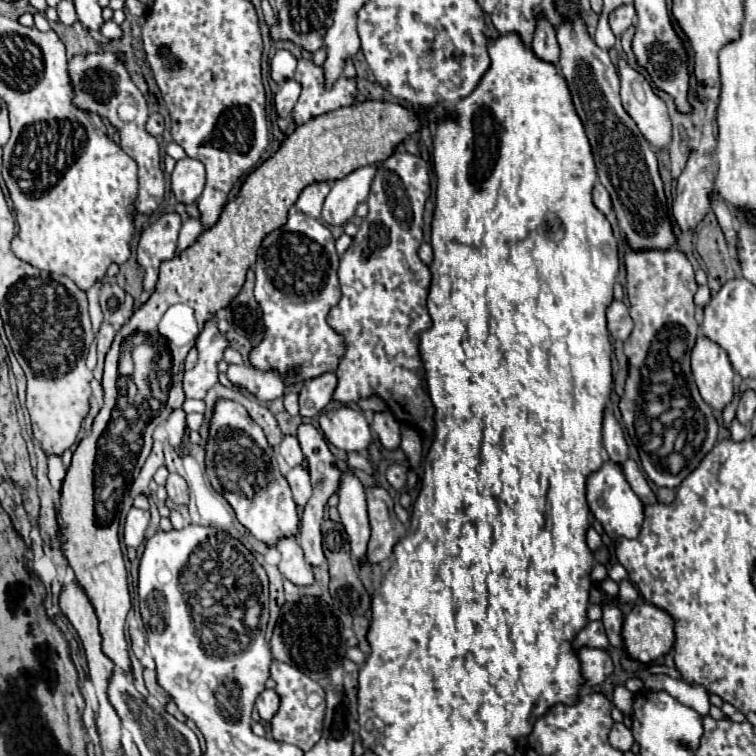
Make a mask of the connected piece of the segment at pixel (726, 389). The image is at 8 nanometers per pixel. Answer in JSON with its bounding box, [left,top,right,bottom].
[690,335,734,411]

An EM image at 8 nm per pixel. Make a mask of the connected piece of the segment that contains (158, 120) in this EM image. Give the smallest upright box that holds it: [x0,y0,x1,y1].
[146,113,164,137]

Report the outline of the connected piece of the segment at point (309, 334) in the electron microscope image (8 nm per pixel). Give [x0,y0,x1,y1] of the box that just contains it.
[250,213,346,385]

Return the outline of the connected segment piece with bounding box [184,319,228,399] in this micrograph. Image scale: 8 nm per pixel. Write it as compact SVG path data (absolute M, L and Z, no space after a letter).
M216 319L206 321L204 331L196 339L198 363L184 375L184 393L188 399L204 399L208 389L218 383L218 363L226 347L228 339L218 331Z

